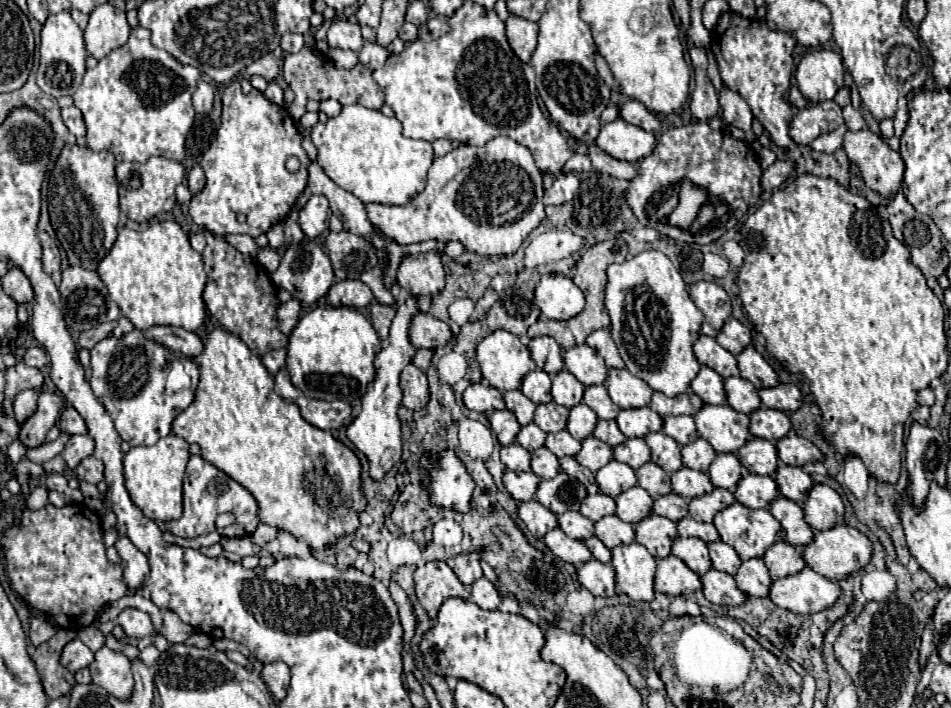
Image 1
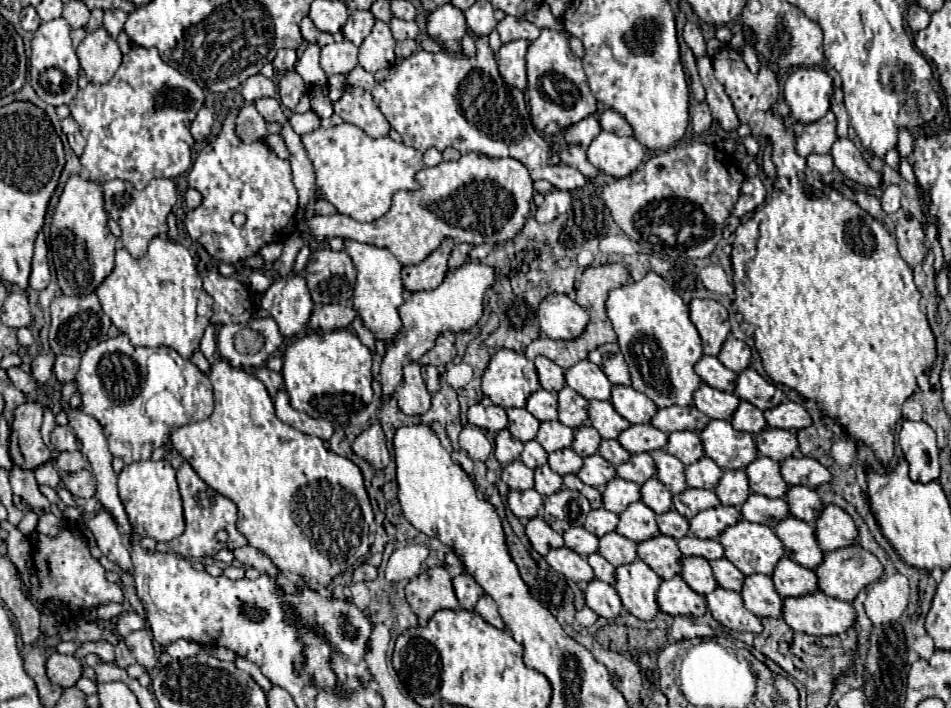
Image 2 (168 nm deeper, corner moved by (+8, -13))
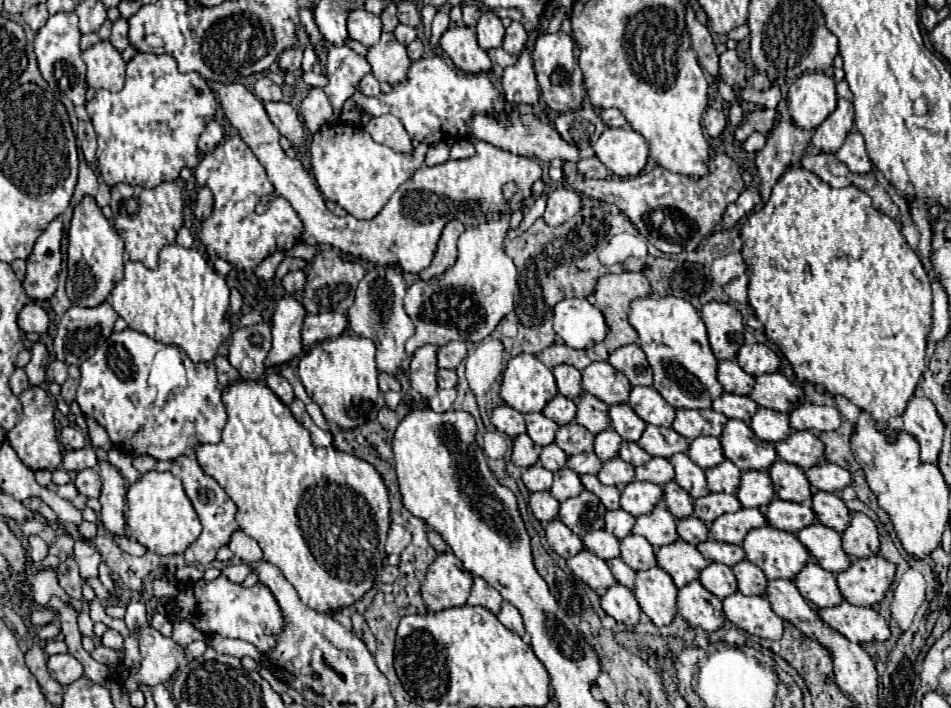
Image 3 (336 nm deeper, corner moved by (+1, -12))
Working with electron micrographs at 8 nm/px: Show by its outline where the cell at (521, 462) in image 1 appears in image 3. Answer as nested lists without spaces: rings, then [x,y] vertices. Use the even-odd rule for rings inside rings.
[[[533,464],[529,468],[525,468],[521,472],[523,484],[527,486],[527,490],[531,492],[539,492],[539,490],[549,490],[553,484],[553,474],[549,470],[545,470],[541,464]]]

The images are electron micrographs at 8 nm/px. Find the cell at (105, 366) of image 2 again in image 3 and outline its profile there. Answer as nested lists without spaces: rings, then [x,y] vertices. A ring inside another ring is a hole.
[[[131,328],[123,332],[113,332],[97,352],[81,364],[81,382],[77,388],[77,402],[83,414],[95,418],[109,434],[109,440],[115,448],[127,452],[129,456],[151,454],[155,460],[175,460],[179,456],[193,456],[197,444],[217,444],[221,440],[221,430],[227,422],[225,406],[221,402],[223,386],[217,382],[213,362],[189,362],[187,386],[175,388],[165,400],[157,402],[157,392],[149,386],[149,372],[153,356],[163,348],[163,344],[151,340],[147,334],[135,332]]]

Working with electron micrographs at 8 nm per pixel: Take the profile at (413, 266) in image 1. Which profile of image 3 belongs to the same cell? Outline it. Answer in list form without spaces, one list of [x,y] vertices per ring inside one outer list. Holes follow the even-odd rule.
[[[451,220],[445,226],[431,266],[425,268],[419,274],[421,280],[431,280],[431,278],[447,272],[447,268],[451,268],[451,264],[455,264],[455,260],[457,260],[457,240],[463,234],[463,230],[465,230],[465,226],[461,222],[457,222],[457,220]]]

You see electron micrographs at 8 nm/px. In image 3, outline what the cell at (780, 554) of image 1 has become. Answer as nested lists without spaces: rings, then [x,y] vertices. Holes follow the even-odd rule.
[[[807,562],[803,566],[803,572],[799,572],[799,576],[795,576],[793,582],[799,588],[801,596],[813,602],[817,608],[837,606],[843,600],[835,582],[835,574],[823,570],[815,562]]]

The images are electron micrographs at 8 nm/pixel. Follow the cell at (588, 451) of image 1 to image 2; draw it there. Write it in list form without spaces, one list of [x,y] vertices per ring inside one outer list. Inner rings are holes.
[[[594,453],[584,459],[584,467],[578,471],[578,477],[582,483],[592,487],[604,487],[608,481],[616,477],[616,467],[608,463],[602,455]]]

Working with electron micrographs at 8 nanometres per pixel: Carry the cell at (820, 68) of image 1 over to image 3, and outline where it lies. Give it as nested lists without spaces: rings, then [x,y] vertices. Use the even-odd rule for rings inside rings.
[[[805,72],[789,86],[789,114],[799,128],[815,130],[835,104],[835,80],[823,72]]]

